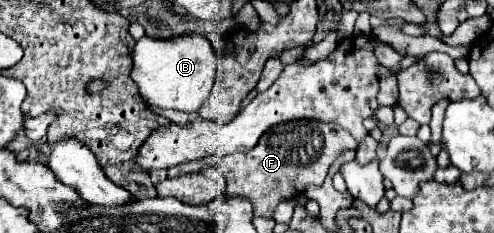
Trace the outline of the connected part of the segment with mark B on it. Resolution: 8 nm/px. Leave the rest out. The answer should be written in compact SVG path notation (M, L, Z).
M142 37L132 51L132 79L136 81L142 99L150 107L166 107L180 113L196 113L210 97L218 81L218 57L208 39L188 37L156 41Z

